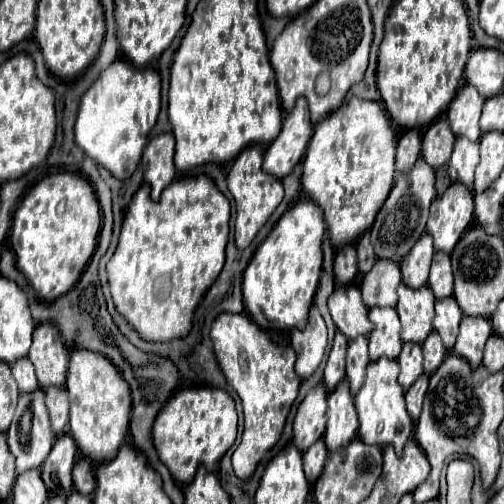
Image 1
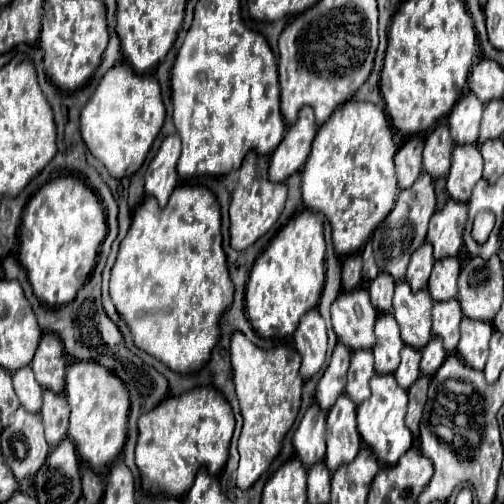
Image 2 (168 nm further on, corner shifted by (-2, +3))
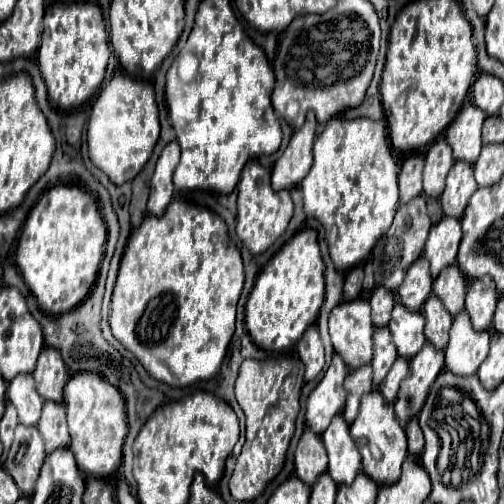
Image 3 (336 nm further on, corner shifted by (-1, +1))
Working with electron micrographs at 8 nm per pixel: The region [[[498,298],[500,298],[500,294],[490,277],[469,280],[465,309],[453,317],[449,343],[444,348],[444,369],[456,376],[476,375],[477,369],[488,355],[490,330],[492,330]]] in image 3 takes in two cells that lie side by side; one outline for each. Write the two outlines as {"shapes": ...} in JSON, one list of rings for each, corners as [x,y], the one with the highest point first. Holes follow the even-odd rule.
{"shapes":[[[[490,277],[469,280],[464,311],[469,314],[475,330],[492,330],[498,298],[500,294]]],[[[467,311],[459,312],[453,317],[449,343],[444,348],[444,369],[456,376],[476,375],[489,347],[490,331],[475,330]]]]}

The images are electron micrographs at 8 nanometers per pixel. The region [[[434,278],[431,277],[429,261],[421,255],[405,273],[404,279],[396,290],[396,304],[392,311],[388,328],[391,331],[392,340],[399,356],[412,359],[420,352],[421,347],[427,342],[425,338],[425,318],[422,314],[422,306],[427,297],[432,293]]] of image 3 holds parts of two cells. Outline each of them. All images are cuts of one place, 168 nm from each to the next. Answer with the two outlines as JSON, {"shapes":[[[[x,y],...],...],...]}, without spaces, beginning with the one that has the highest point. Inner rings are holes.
{"shapes":[[[[421,255],[409,267],[401,285],[397,288],[397,301],[414,313],[422,311],[423,304],[432,293],[433,281],[429,261]]],[[[396,301],[388,325],[399,356],[412,359],[427,342],[422,311],[412,312]]]]}

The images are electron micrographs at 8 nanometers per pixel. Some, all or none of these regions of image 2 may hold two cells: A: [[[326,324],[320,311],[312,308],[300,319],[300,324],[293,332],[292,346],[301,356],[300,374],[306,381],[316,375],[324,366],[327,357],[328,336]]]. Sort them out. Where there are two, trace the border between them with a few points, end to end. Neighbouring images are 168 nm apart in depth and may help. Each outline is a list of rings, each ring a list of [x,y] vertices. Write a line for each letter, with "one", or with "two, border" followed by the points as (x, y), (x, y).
A: one

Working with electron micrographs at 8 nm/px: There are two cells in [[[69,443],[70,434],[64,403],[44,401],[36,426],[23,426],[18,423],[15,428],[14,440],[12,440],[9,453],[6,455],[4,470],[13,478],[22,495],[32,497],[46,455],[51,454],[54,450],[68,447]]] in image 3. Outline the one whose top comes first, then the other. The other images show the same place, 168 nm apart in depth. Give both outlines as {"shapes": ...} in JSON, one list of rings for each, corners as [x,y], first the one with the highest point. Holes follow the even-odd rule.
{"shapes":[[[[44,401],[36,427],[44,438],[46,455],[51,454],[54,450],[69,446],[70,434],[64,403]]],[[[18,423],[6,455],[4,470],[13,478],[22,495],[32,497],[45,458],[41,432],[36,426]]]]}

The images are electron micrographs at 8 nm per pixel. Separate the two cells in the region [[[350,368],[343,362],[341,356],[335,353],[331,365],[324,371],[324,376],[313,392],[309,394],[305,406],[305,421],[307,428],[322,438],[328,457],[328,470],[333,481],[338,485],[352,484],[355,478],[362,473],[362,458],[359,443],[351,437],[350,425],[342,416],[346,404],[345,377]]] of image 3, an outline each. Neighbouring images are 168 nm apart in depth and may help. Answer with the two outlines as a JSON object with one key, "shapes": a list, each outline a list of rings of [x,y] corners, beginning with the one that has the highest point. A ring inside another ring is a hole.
{"shapes":[[[[335,353],[331,365],[313,392],[309,394],[305,406],[307,428],[319,437],[328,428],[334,415],[342,414],[346,404],[345,377],[350,368],[341,356]]],[[[336,414],[321,436],[328,457],[328,470],[338,485],[352,484],[362,473],[362,458],[359,443],[351,437],[350,425],[342,414]]]]}

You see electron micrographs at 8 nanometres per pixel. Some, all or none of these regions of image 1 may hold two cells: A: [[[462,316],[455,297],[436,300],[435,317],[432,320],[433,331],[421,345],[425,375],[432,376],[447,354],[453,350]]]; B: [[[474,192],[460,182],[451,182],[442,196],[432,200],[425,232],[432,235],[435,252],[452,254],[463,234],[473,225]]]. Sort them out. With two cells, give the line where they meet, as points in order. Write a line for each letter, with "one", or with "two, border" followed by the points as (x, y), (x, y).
A: two, border (433, 331), (440, 337), (441, 342), (449, 351)
B: one

